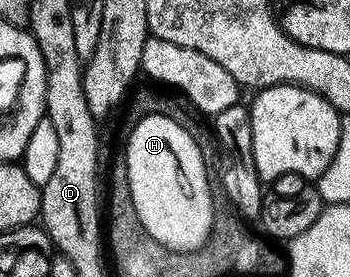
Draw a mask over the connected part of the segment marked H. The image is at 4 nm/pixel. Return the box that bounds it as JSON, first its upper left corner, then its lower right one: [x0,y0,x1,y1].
[126,114,216,252]

